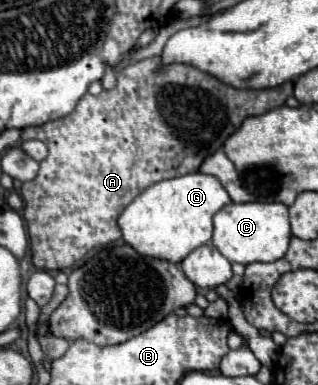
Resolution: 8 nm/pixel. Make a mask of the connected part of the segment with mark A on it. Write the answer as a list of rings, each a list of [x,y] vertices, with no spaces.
[[[150,57],[150,59],[142,59],[142,61],[136,61],[136,63],[130,63],[126,65],[122,71],[116,73],[116,87],[110,89],[110,91],[102,91],[100,95],[84,95],[84,99],[80,99],[80,103],[76,105],[76,111],[72,111],[72,115],[64,117],[64,119],[56,119],[52,123],[44,123],[40,127],[26,127],[22,129],[22,141],[28,141],[28,139],[40,139],[46,143],[48,147],[48,157],[40,163],[40,171],[36,175],[36,179],[28,181],[28,183],[22,183],[22,201],[24,201],[24,221],[26,221],[26,227],[28,227],[28,237],[30,237],[30,251],[32,251],[32,263],[36,269],[42,269],[42,271],[62,271],[62,269],[70,269],[74,267],[76,261],[80,261],[88,251],[92,251],[94,247],[98,245],[108,245],[116,239],[120,239],[120,229],[118,229],[118,215],[124,211],[124,207],[136,199],[144,189],[148,189],[150,185],[154,185],[156,181],[162,181],[162,179],[174,179],[174,177],[180,177],[180,175],[188,175],[192,171],[196,171],[202,163],[204,157],[212,155],[216,149],[222,147],[222,143],[228,139],[228,135],[232,135],[246,117],[252,117],[252,115],[262,115],[264,111],[270,111],[270,109],[276,109],[276,107],[282,107],[286,97],[292,95],[292,83],[284,83],[280,87],[274,87],[274,89],[260,89],[260,91],[246,91],[246,89],[234,89],[230,85],[224,85],[222,81],[198,71],[196,67],[192,65],[180,65],[180,63],[174,63],[174,65],[168,65],[168,67],[162,67],[160,65],[160,57]]]

